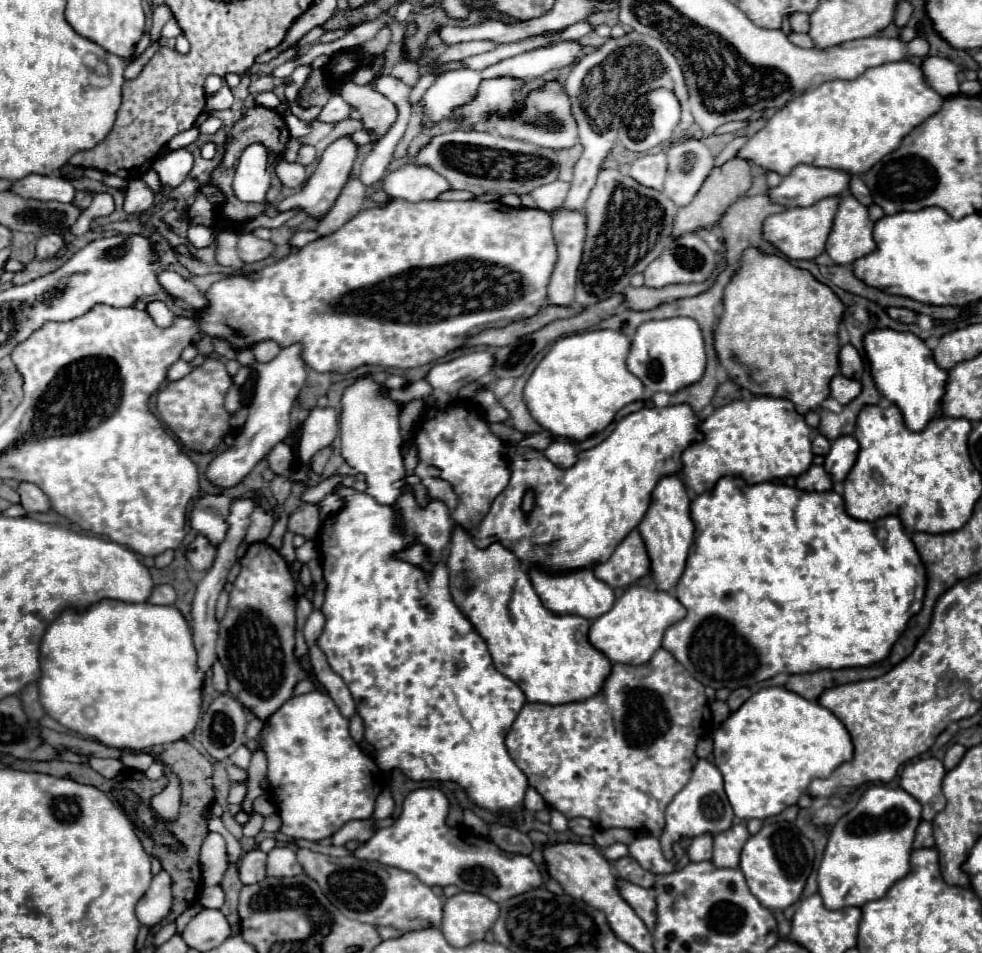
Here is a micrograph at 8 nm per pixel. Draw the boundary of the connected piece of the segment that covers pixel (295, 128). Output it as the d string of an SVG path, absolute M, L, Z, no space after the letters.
M289 114L284 120L291 137L300 138L311 131L311 125L309 123L302 122L293 114Z

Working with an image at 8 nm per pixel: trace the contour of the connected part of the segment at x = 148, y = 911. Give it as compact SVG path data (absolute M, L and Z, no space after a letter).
M161 869L153 877L153 883L151 883L149 891L137 903L137 917L139 917L139 921L143 925L153 927L153 925L157 925L169 913L171 905L173 905L171 877L167 875L167 871Z

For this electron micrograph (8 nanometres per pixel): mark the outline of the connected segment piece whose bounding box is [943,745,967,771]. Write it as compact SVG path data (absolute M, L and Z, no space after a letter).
M951 745L949 749L947 749L947 753L945 753L945 759L943 759L943 763L945 763L945 769L949 771L949 769L953 769L959 761L961 761L961 757L965 755L965 747L963 745Z

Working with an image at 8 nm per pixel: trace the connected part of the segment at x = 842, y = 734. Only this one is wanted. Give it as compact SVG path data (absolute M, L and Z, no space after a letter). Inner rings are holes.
M765 687L751 695L723 725L713 733L713 761L723 771L725 793L739 819L767 819L795 805L817 777L827 777L839 763L853 757L853 743L843 723L817 701L807 701L785 687Z

